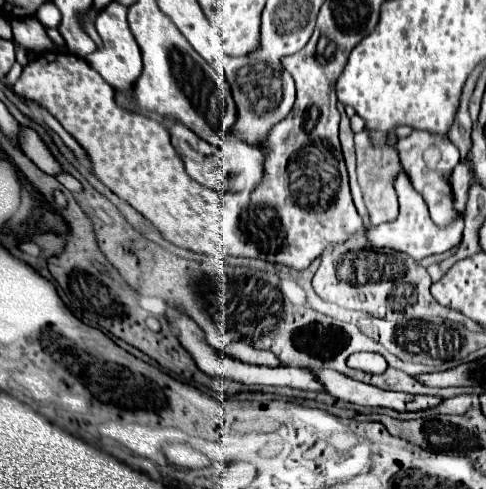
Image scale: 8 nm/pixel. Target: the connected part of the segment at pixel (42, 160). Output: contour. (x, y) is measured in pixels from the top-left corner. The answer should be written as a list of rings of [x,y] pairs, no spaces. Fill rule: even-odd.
[[[21,127],[21,149],[23,153],[47,175],[57,175],[61,173],[61,165],[55,161],[55,157],[49,153],[49,149],[45,147],[45,143],[39,139],[39,135],[33,129]]]

